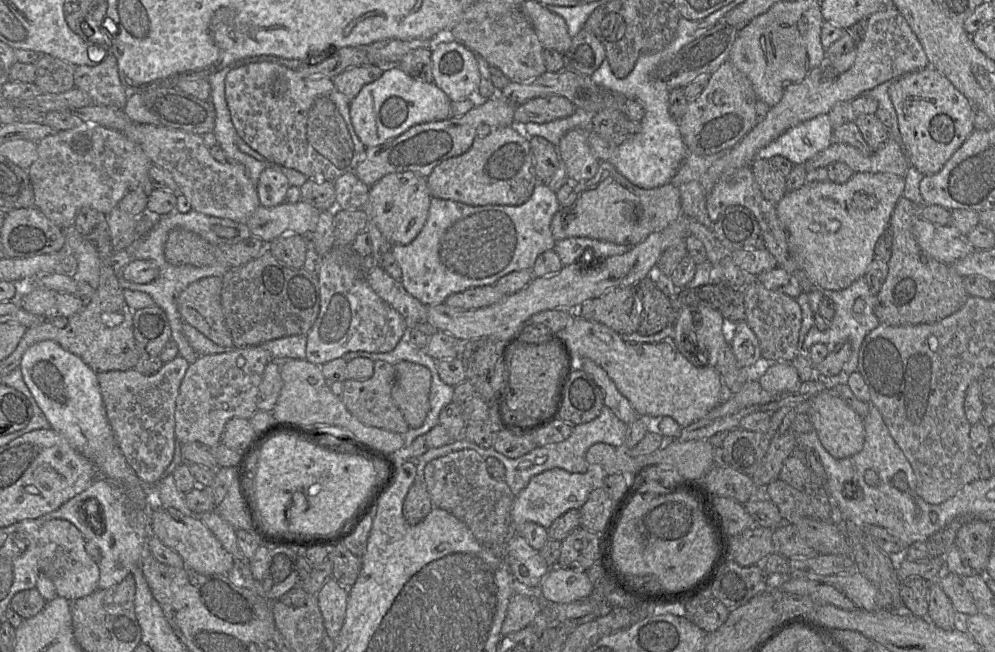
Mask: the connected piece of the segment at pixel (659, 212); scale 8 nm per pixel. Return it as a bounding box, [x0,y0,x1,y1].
[551,161,682,246]

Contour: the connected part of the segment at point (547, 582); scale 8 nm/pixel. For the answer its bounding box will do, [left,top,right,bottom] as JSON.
[540,567,593,604]

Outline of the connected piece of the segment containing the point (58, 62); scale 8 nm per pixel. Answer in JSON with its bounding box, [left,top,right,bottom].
[36,55,75,94]

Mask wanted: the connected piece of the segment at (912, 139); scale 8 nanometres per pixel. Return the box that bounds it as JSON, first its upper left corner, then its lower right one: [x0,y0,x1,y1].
[889,66,975,175]

